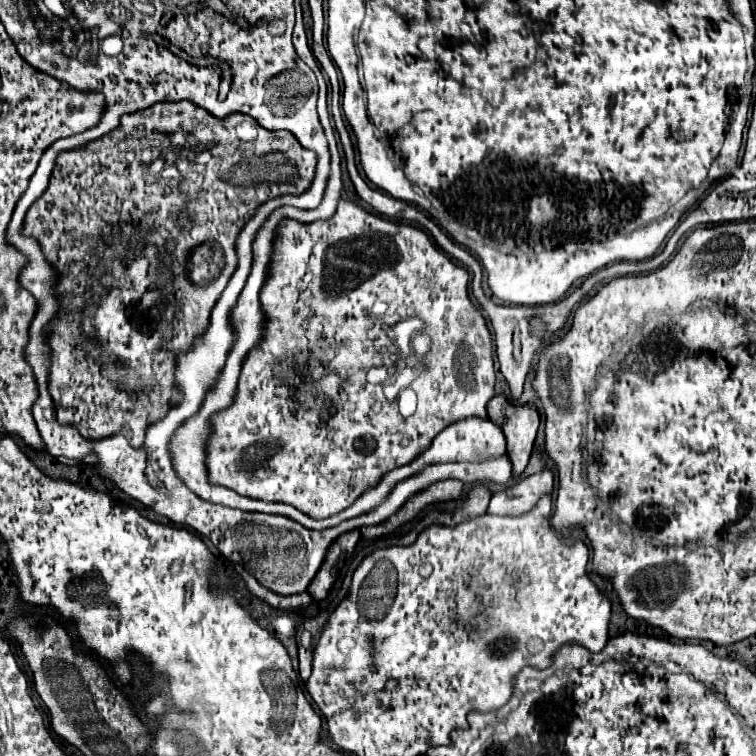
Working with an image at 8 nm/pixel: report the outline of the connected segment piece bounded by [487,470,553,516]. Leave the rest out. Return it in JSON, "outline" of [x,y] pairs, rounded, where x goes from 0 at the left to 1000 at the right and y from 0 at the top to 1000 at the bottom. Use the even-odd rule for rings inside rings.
{"outline":[[[718,622],[713,627],[705,627],[687,640],[668,646],[649,656],[647,680],[655,683],[689,683],[700,677],[716,656],[729,656],[731,651],[731,627],[726,622]]]}

